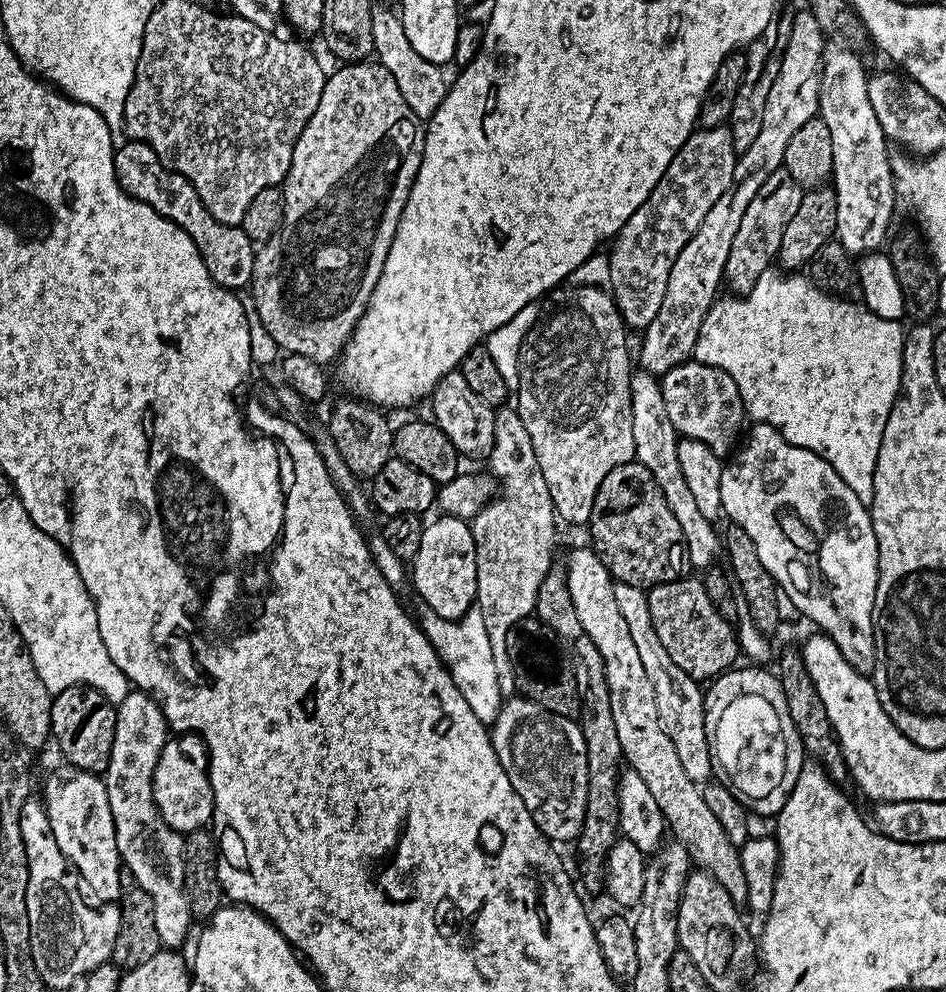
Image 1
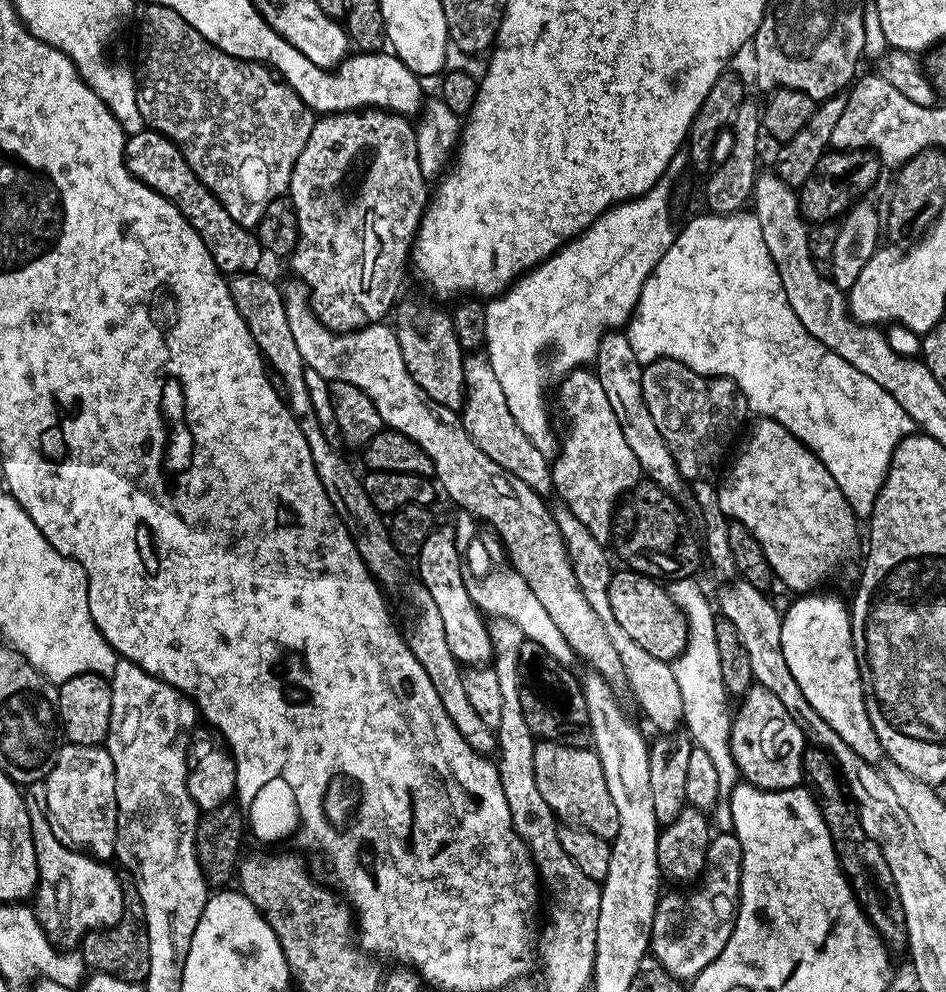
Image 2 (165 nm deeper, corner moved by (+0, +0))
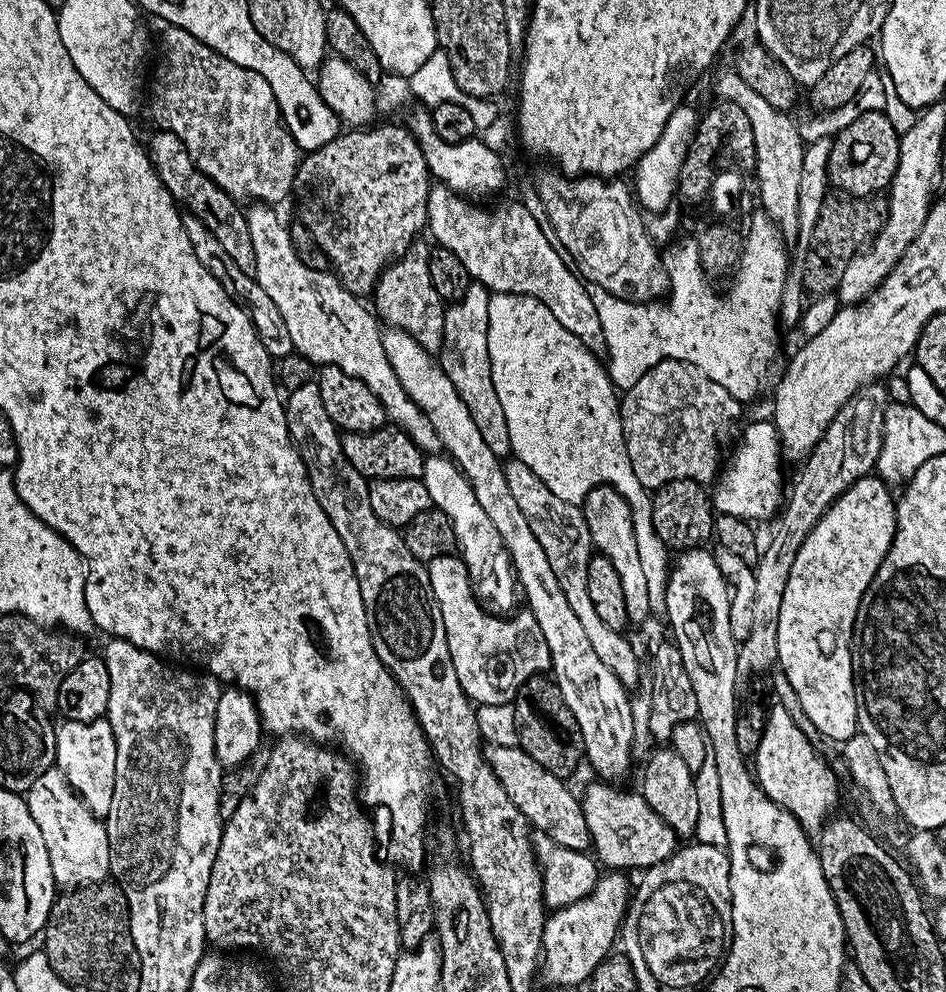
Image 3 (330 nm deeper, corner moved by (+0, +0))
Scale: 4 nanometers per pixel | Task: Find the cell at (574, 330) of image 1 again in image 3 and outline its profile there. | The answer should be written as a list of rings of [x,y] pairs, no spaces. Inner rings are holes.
[[[601,486],[588,492],[582,507],[586,526],[590,530],[593,549],[599,555],[610,558],[610,566],[614,566],[615,572],[618,573],[618,582],[622,582],[622,598],[626,601],[626,614],[629,621],[633,625],[642,623],[650,616],[649,591],[638,558],[638,546],[641,541],[634,530],[631,506],[614,489]]]

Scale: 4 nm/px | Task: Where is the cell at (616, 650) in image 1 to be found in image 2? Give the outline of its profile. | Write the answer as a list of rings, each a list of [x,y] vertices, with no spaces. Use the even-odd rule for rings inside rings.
[[[289,279],[288,285],[283,285],[284,305],[286,306],[286,322],[290,322],[290,334],[294,334],[294,343],[298,346],[298,354],[302,354],[305,368],[318,370],[322,378],[329,382],[341,380],[358,386],[378,406],[378,414],[384,419],[385,425],[396,432],[406,434],[426,454],[430,454],[430,462],[434,462],[435,479],[439,487],[457,504],[456,508],[466,511],[475,517],[481,525],[487,526],[495,532],[506,553],[506,560],[512,569],[526,580],[526,585],[534,592],[543,609],[550,614],[551,621],[558,626],[566,642],[570,644],[581,661],[588,660],[588,664],[595,675],[601,676],[613,686],[625,683],[622,658],[618,658],[618,650],[614,650],[614,642],[610,642],[610,634],[606,634],[606,626],[594,614],[590,602],[586,602],[586,594],[578,586],[578,578],[574,578],[572,563],[568,561],[568,551],[564,545],[562,534],[556,525],[553,509],[547,508],[545,497],[540,496],[522,478],[510,474],[510,470],[503,469],[496,462],[492,462],[472,441],[470,434],[464,428],[464,423],[458,415],[457,409],[447,408],[434,398],[430,398],[414,382],[410,370],[406,370],[406,362],[402,358],[402,350],[398,346],[398,338],[387,323],[368,324],[356,332],[331,332],[318,319],[310,307],[308,289],[299,280]]]

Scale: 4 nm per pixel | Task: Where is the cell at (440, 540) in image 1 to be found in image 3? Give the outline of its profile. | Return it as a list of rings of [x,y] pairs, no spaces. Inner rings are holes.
[[[459,555],[443,556],[427,561],[430,590],[434,590],[434,598],[438,602],[438,610],[442,610],[442,626],[446,626],[446,642],[448,656],[454,662],[454,674],[458,674],[458,682],[469,700],[477,705],[506,704],[517,699],[516,691],[531,678],[535,672],[547,673],[552,666],[550,646],[546,646],[546,637],[542,634],[534,614],[521,610],[513,620],[504,620],[503,615],[487,611],[476,597],[473,581],[468,579],[467,566]]]

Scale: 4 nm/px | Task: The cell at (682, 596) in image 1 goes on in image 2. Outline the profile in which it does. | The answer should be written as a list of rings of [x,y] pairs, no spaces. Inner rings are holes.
[[[613,571],[608,591],[610,610],[614,610],[618,626],[622,626],[646,654],[654,654],[659,660],[675,660],[687,645],[687,620],[680,607],[668,597],[668,589],[659,579],[643,576],[640,572],[623,571]]]

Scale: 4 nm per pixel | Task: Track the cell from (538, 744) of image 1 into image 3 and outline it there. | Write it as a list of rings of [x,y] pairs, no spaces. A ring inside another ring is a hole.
[[[592,782],[580,796],[582,814],[586,814],[586,826],[590,830],[595,859],[603,867],[605,864],[605,869],[608,870],[629,870],[628,868],[647,870],[658,862],[670,858],[678,847],[678,838],[674,834],[674,830],[670,830],[670,826],[666,826],[662,822],[662,818],[658,818],[658,814],[654,814],[654,810],[639,791],[618,792],[611,787],[614,786],[608,782]]]

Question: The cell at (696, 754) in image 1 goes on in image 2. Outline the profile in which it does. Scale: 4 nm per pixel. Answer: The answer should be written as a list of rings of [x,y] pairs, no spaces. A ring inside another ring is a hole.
[[[557,507],[554,515],[568,551],[568,561],[572,563],[574,578],[578,578],[578,586],[582,590],[582,594],[586,594],[586,602],[590,602],[590,606],[594,610],[594,614],[598,614],[602,626],[606,626],[606,634],[610,634],[610,642],[614,642],[614,650],[618,650],[618,658],[622,658],[627,688],[632,690],[633,696],[640,703],[641,710],[644,711],[645,718],[657,728],[655,730],[657,733],[677,731],[684,719],[683,702],[677,679],[672,673],[671,663],[654,658],[654,654],[646,654],[646,650],[642,650],[642,646],[638,646],[638,642],[634,642],[634,638],[630,638],[630,634],[626,634],[626,630],[622,630],[622,626],[618,626],[618,622],[614,618],[614,610],[610,610],[608,591],[614,568],[613,565],[608,565],[608,556],[604,553],[605,545],[598,543],[594,534],[590,534],[590,530],[586,530],[586,526],[582,526],[582,522],[578,522],[578,518],[574,518],[574,514],[570,514],[568,508]]]

